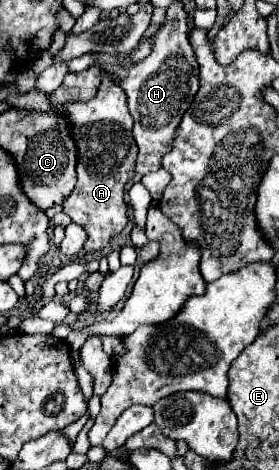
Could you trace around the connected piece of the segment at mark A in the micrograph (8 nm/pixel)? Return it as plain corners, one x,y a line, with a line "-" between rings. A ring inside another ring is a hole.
105,79
91,101
67,103
59,109
71,125
73,141
77,141
77,185
69,199
63,203
63,213
67,213
73,223
81,225
87,231
85,249
89,253
99,251
111,243
129,223
127,203
125,203
125,183
135,175
135,139
131,133
133,119
127,109
125,91

